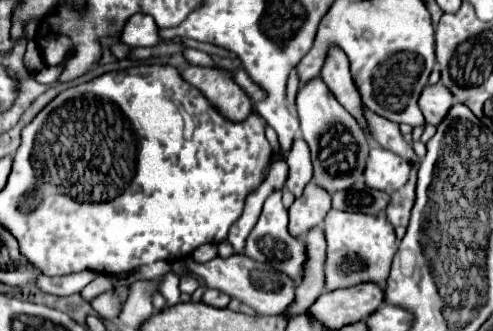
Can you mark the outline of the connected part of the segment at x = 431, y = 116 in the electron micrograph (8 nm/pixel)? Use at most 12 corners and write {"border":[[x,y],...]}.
{"border":[[426,86],[418,104],[426,122],[438,126],[456,104],[446,86]]}

